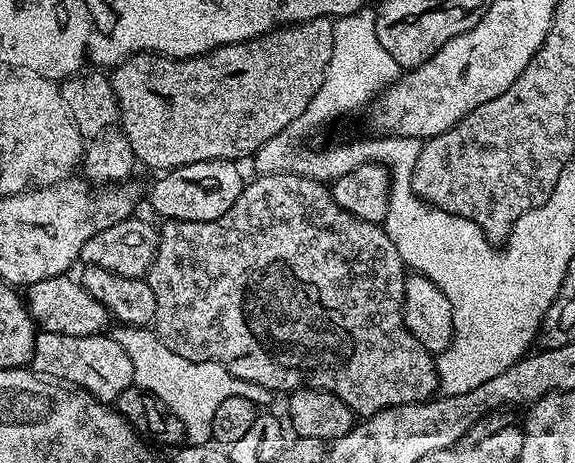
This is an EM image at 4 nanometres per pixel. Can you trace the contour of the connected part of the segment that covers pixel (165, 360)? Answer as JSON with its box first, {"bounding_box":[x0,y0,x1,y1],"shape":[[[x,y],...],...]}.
{"bounding_box":[111,325,271,444],"shape":[[[117,325],[112,328],[111,338],[119,345],[123,345],[123,349],[131,357],[134,384],[143,388],[144,391],[150,391],[155,397],[159,397],[159,401],[163,401],[163,405],[167,405],[167,409],[171,409],[171,413],[175,413],[175,417],[179,417],[179,421],[183,421],[185,437],[190,444],[208,444],[213,439],[211,421],[215,417],[215,409],[219,409],[219,404],[222,401],[227,401],[227,397],[247,397],[247,401],[256,403],[258,408],[268,408],[265,406],[271,399],[270,391],[235,377],[226,367],[218,363],[187,361],[187,357],[179,357],[179,353],[171,353],[171,349],[167,349],[167,345],[163,345],[157,332],[152,329]]]}

